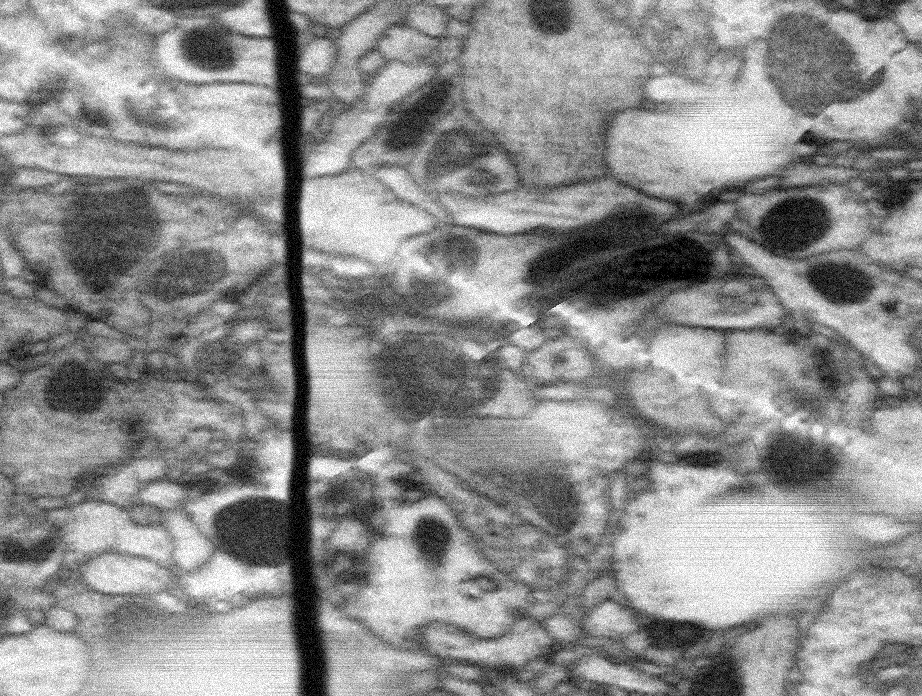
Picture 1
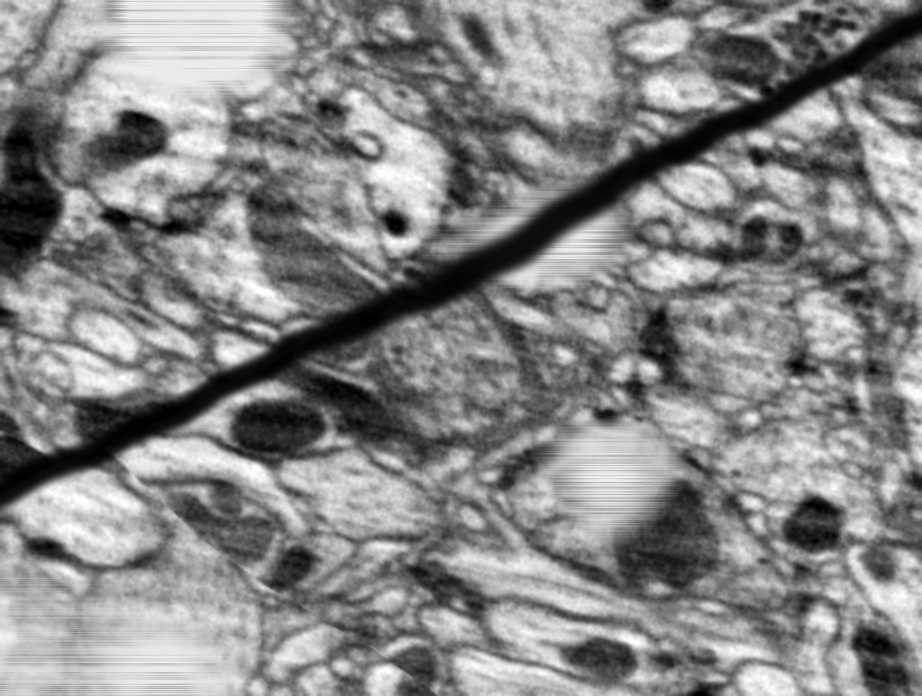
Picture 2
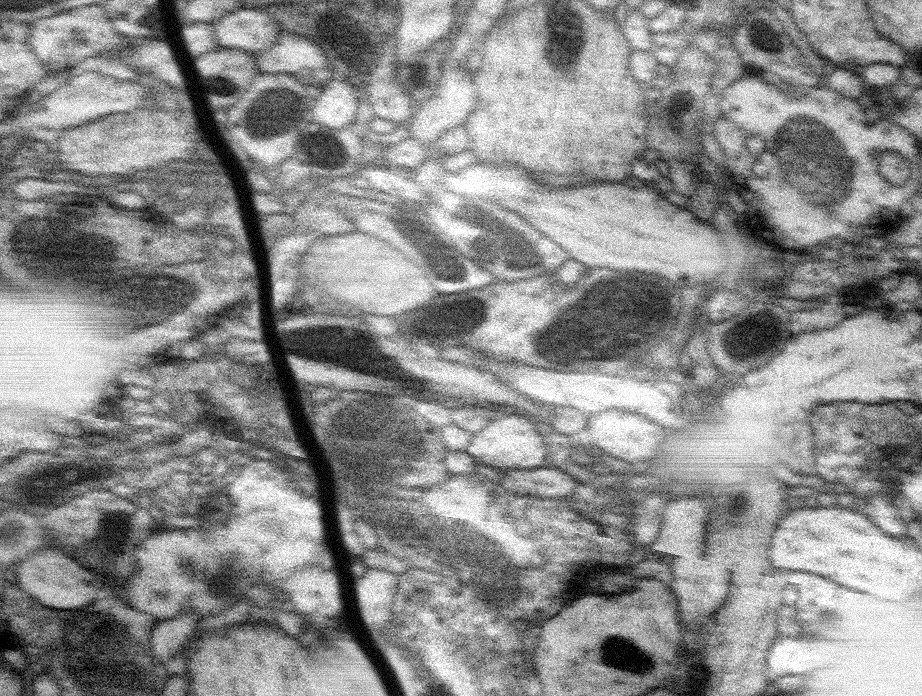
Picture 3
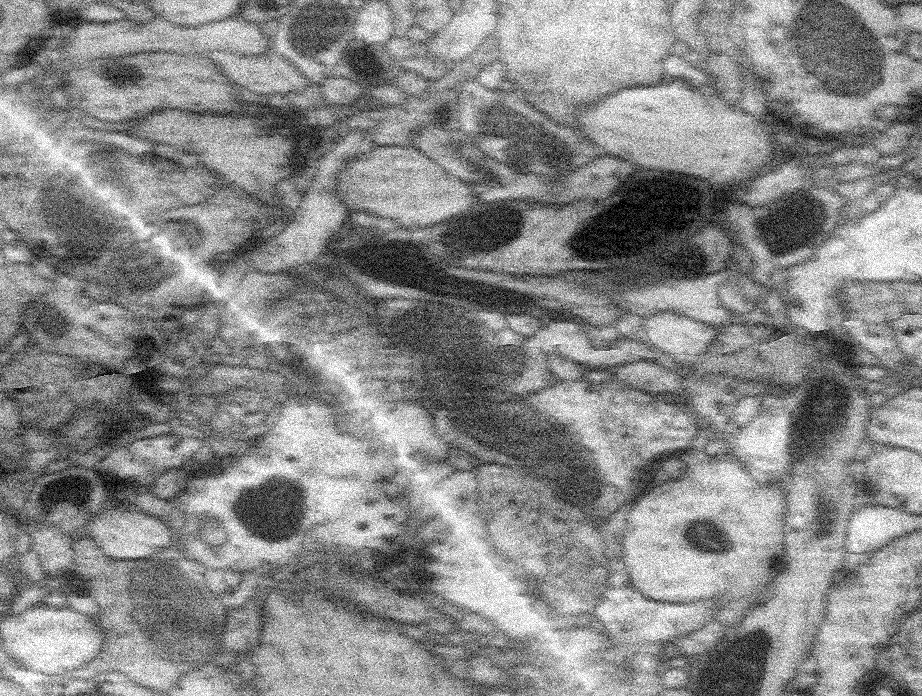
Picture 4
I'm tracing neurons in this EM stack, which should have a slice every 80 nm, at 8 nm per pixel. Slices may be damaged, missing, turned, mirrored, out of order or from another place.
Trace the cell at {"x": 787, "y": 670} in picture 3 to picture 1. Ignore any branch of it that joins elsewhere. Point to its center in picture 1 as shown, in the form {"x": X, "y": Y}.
{"x": 877, "y": 529}

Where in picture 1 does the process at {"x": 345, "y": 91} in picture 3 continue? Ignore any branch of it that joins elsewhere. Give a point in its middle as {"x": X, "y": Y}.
{"x": 317, "y": 61}

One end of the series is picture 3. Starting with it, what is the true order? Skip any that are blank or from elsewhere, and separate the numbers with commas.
3, 4, 2, 1

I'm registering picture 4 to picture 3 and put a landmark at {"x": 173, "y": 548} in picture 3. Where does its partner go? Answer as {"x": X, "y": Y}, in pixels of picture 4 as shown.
{"x": 225, "y": 491}

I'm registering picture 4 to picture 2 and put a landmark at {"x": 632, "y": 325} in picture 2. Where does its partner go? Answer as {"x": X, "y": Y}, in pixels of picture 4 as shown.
{"x": 186, "y": 396}

